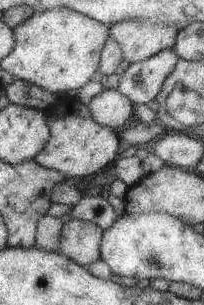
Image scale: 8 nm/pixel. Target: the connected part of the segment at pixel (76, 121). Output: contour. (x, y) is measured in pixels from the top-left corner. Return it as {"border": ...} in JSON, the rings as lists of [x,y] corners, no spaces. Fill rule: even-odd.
{"border":[[[74,100],[59,102],[45,110],[50,135],[41,151],[32,158],[39,166],[62,174],[65,180],[86,180],[89,174],[105,170],[119,150],[118,133],[93,122],[88,106]]]}

